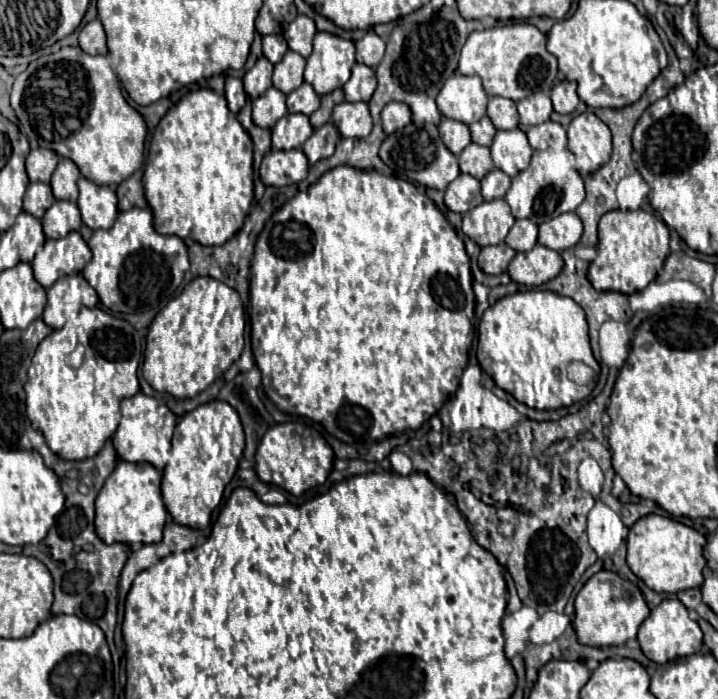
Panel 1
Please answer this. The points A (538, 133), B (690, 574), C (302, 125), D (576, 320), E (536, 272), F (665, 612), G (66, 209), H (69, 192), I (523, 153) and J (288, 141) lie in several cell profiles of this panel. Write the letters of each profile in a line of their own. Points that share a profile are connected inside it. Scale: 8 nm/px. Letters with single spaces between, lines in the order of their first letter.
A
B
C J
D
E
F
G
H
I

